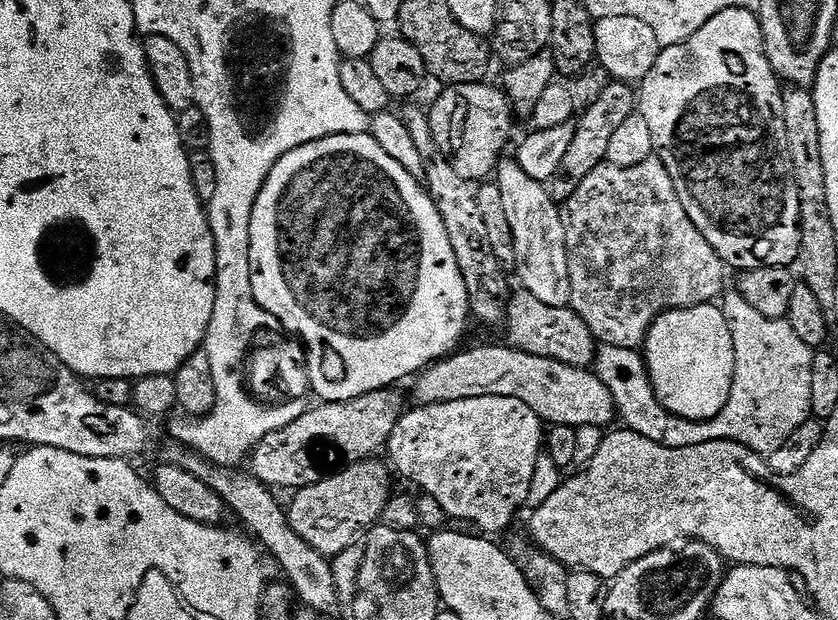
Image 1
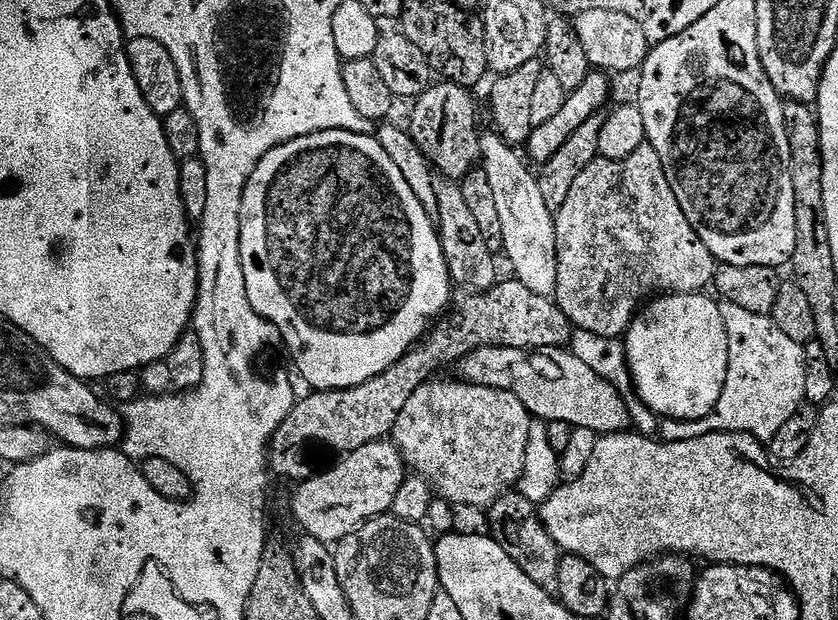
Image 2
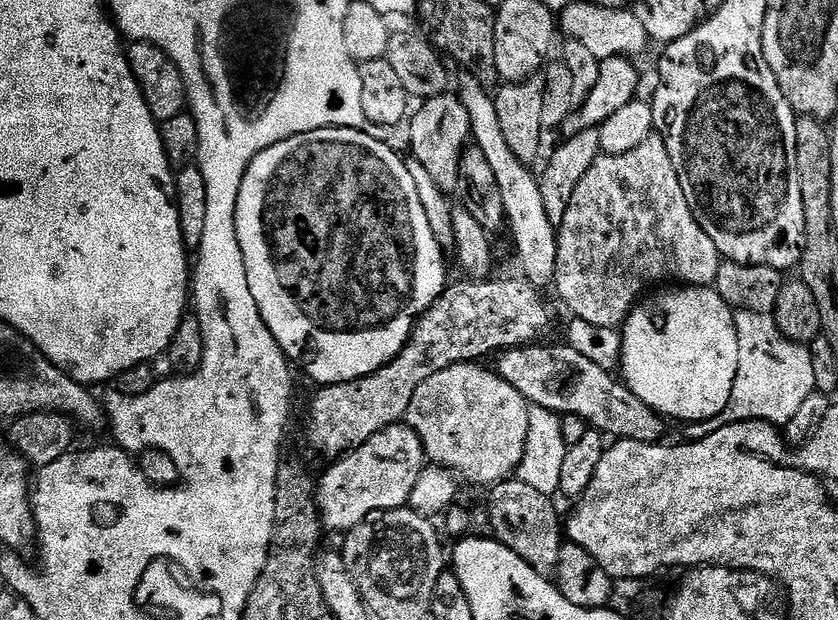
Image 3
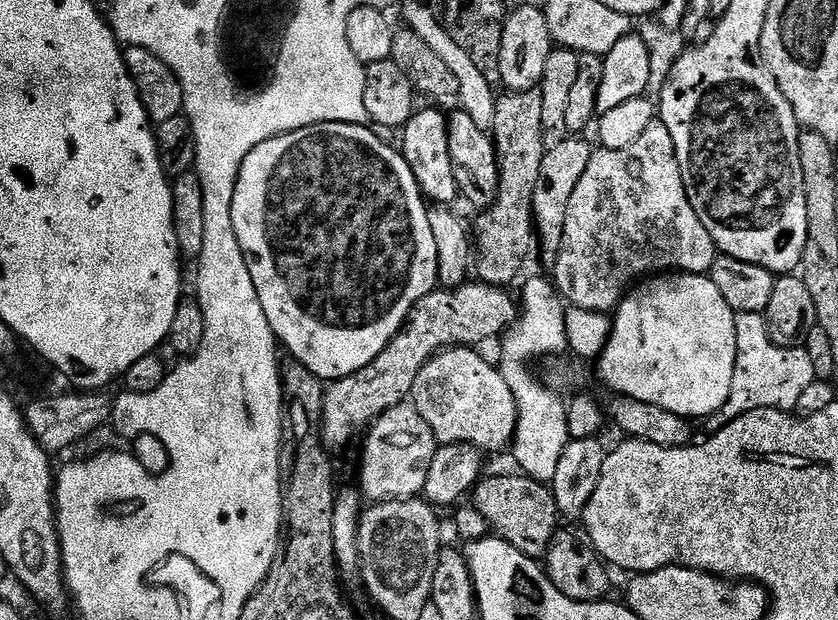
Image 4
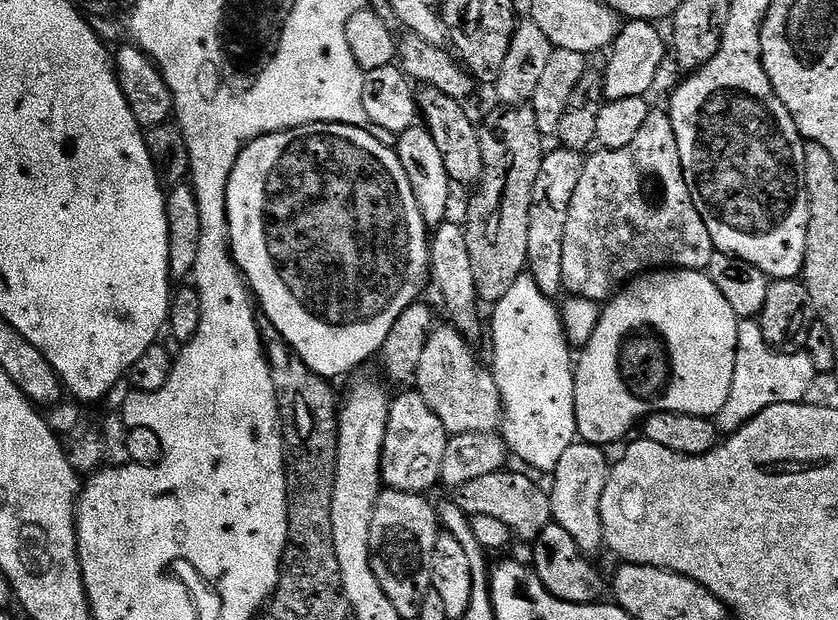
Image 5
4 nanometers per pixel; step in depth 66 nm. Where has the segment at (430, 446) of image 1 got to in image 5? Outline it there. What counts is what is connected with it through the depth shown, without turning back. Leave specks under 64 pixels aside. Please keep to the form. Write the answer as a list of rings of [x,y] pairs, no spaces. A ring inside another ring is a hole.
[[[433,327],[414,377],[415,391],[438,416],[438,422],[452,436],[467,432],[496,432],[502,420],[502,405],[496,380],[472,354],[469,341],[457,328]]]

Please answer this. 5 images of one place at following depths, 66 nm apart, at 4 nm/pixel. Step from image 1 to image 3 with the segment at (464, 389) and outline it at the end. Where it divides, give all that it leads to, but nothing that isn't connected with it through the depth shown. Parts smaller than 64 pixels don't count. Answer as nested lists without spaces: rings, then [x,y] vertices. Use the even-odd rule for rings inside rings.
[[[536,342],[531,346],[509,348],[499,357],[498,375],[514,386],[529,405],[545,408],[561,417],[577,416],[587,423],[589,429],[608,438],[647,444],[658,444],[665,439],[665,417],[646,406],[646,402],[642,402],[642,398],[638,398],[638,394],[634,394],[611,371],[590,362],[569,348],[567,343],[560,342],[553,348],[543,348],[542,345]]]

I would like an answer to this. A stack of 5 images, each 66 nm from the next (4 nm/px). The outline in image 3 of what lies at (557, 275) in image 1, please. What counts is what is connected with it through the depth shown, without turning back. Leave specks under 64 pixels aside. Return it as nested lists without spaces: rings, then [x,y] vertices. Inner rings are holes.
[[[464,74],[460,80],[458,95],[468,111],[471,139],[475,147],[480,148],[486,156],[498,182],[498,190],[502,194],[502,204],[505,207],[507,231],[512,231],[512,240],[516,243],[516,256],[520,259],[523,279],[533,286],[551,285],[556,278],[556,237],[557,229],[550,222],[546,208],[542,206],[540,182],[535,175],[528,173],[529,167],[519,159],[510,146],[506,146],[506,138],[502,135],[502,126],[498,123],[496,101],[478,81],[475,75]]]

